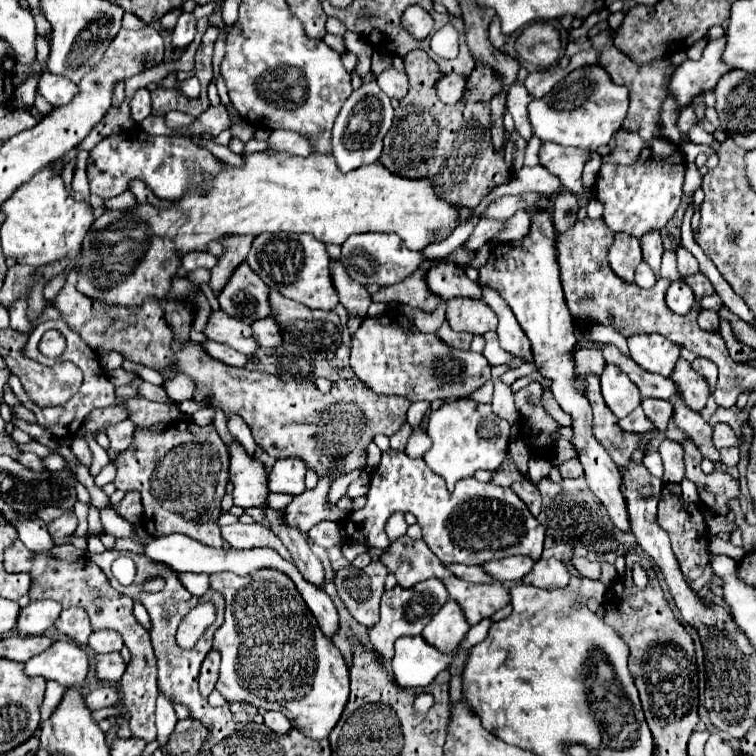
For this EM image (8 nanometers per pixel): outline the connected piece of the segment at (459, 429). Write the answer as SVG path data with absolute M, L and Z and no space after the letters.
M458 399L454 403L446 403L444 407L440 407L438 411L432 411L428 417L428 435L432 437L432 447L426 451L424 461L428 463L428 467L438 473L440 477L446 479L448 489L454 489L456 481L472 477L478 469L490 469L496 471L504 459L508 457L508 441L510 441L510 423L502 417L498 417L492 411L492 405L482 405L476 403L472 399Z

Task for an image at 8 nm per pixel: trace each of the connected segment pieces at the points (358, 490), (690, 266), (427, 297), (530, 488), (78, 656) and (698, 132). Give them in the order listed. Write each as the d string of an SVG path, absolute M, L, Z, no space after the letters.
M354 479L352 483L350 483L350 487L348 487L348 497L350 499L356 499L356 497L360 497L360 495L366 495L368 493L368 481L364 481L364 479Z
M678 247L676 255L678 255L678 273L682 277L690 277L690 275L696 275L700 271L698 261L690 251L686 251L684 247Z
M426 269L416 271L412 277L408 277L406 281L400 281L398 285L390 285L390 287L382 287L374 297L374 301L398 301L422 311L434 311L438 307L438 303L442 299L434 297L434 293L430 293L430 289L426 289Z
M522 481L522 483L514 483L512 489L522 497L522 501L524 501L526 507L530 509L530 513L532 513L534 517L538 517L542 499L540 499L540 491L536 489L536 485L530 485L530 481Z
M60 639L26 663L26 675L42 675L64 687L80 685L90 671L88 653L74 641Z
M697 124L693 125L688 132L688 136L691 142L695 144L703 144L708 145L713 150L717 151L721 145L715 141L714 136L712 134L708 134L703 131Z

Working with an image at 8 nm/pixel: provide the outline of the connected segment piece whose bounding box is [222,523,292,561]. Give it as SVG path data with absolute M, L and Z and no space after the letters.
M234 523L228 527L222 527L222 539L230 543L234 549L252 549L252 547L272 547L276 549L286 561L292 561L288 549L282 545L282 541L266 527L252 523L252 525L242 525Z

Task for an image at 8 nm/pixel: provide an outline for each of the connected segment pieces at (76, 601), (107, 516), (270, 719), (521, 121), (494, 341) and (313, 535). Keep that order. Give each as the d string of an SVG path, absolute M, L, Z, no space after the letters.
M16 539L4 553L4 569L8 573L30 573L34 587L30 591L32 599L54 599L62 603L62 607L78 605L84 607L90 615L94 631L98 629L114 629L122 635L124 645L132 653L132 663L128 665L122 681L119 682L119 691L122 695L122 705L130 715L130 729L134 737L142 737L142 741L150 743L156 739L154 727L154 703L158 697L158 671L156 671L156 657L150 641L150 633L136 621L132 609L134 601L122 593L118 593L106 579L104 571L92 563L90 559L80 559L76 563L62 563L54 559L50 553L34 553L28 551L20 539Z
M110 507L102 509L100 517L102 517L102 525L108 535L114 535L118 539L134 535L134 525L130 525L126 519L122 519L114 509L110 509Z
M268 711L266 715L264 715L264 725L270 729L270 731L274 731L274 733L286 733L286 731L290 731L290 721L284 717L284 713L282 711Z
M514 83L506 89L506 107L514 119L514 125L516 125L516 131L524 137L524 139L530 139L532 135L532 127L530 127L530 119L528 119L528 103L532 101L534 97L526 91L524 85L520 83Z
M494 331L484 333L484 339L486 339L486 347L484 347L484 353L482 353L482 355L488 359L488 363L500 365L500 363L508 363L508 361L512 359L512 355L506 353L506 351L500 347L498 337L496 337Z
M320 521L317 525L314 525L310 531L308 531L308 537L312 539L312 543L324 547L324 549L330 549L334 545L340 545L342 543L342 527L340 523L332 521Z

